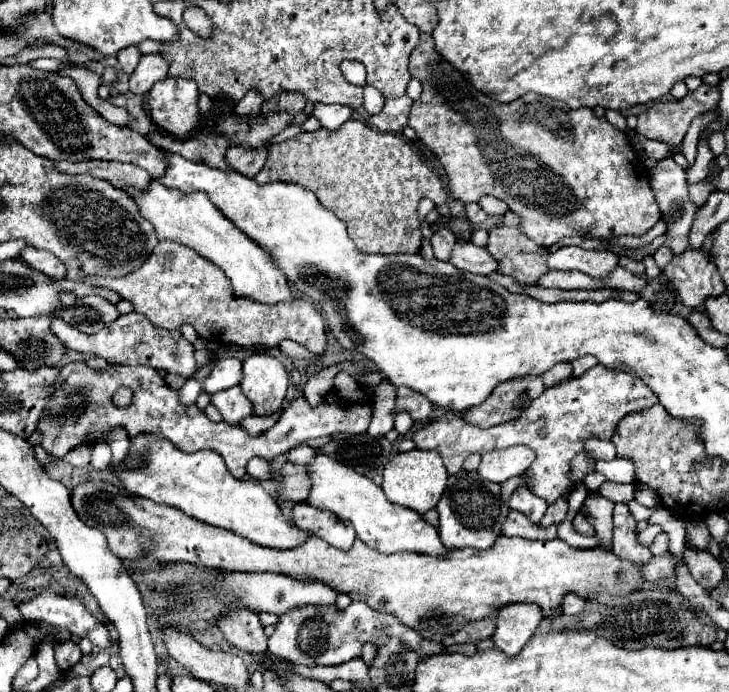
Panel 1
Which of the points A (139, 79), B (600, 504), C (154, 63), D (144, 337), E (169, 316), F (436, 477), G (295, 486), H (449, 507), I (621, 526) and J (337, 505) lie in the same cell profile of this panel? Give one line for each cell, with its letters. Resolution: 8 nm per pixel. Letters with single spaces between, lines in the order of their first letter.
A C
B
D
E
F
G
H
I
J

